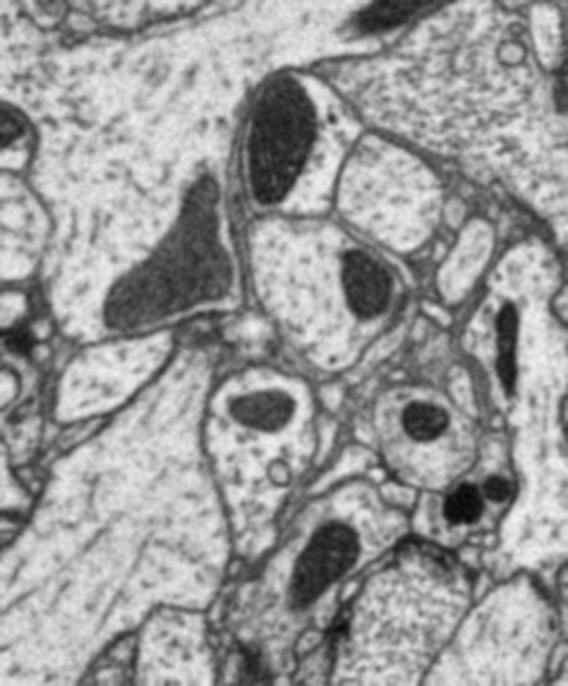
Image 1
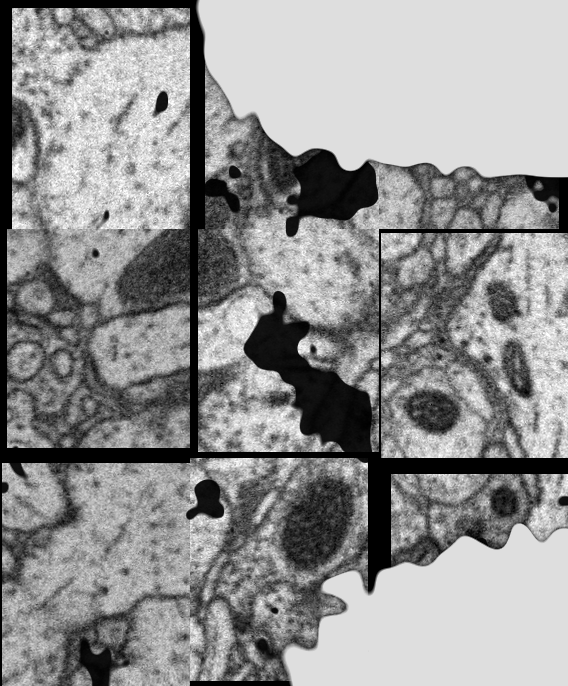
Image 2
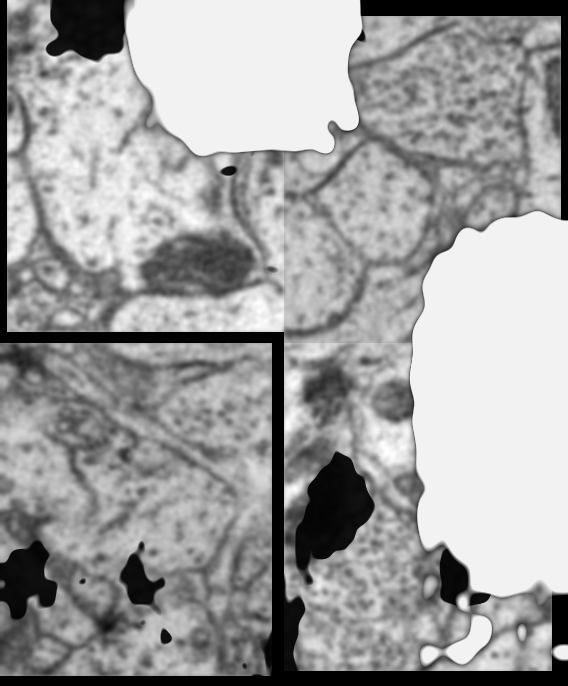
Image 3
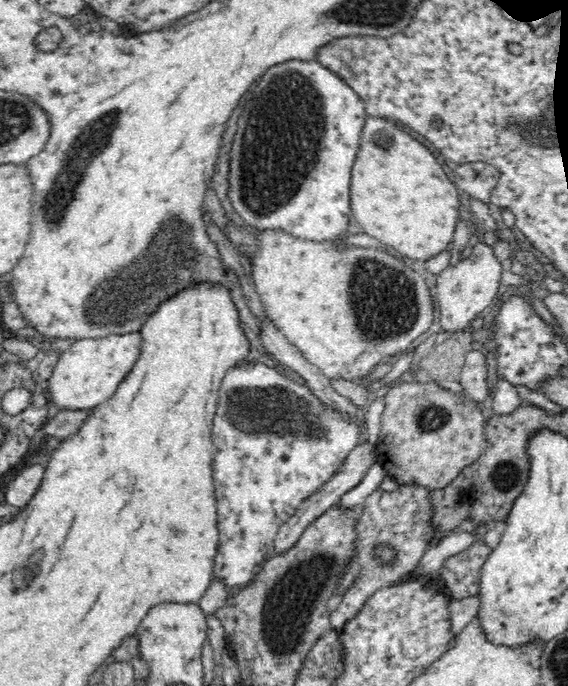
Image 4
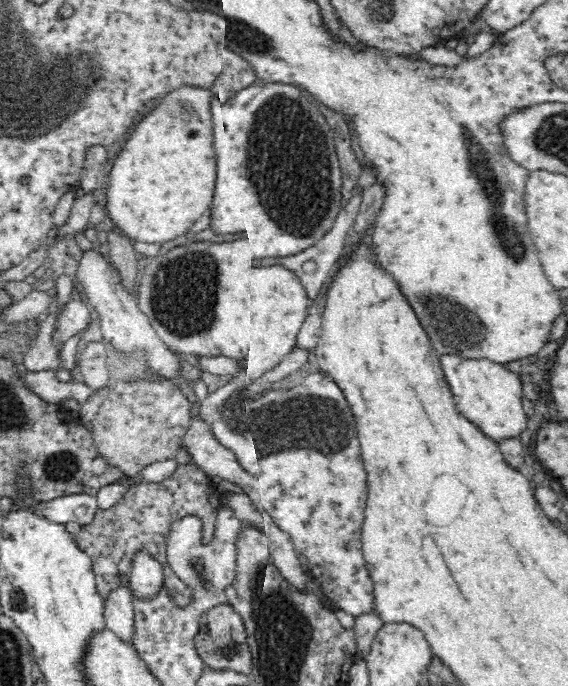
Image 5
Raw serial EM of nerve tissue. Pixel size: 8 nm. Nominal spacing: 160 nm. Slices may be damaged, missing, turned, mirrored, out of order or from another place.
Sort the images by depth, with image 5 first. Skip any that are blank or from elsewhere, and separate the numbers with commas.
5, 4, 1, 2, 3

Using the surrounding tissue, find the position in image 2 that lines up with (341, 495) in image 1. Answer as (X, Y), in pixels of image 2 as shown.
(332, 482)

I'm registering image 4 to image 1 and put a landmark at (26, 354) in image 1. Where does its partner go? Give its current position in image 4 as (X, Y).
(26, 338)

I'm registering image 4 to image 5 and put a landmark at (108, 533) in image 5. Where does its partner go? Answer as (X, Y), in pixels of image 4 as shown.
(463, 548)

